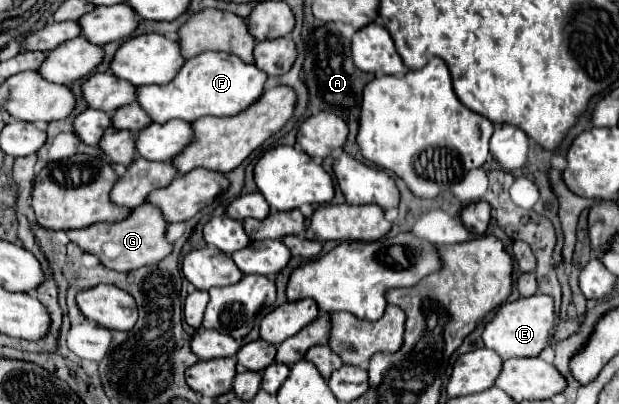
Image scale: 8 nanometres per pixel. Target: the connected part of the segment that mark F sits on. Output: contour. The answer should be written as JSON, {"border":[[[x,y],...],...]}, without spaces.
{"border":[[[209,51],[209,53],[201,53],[201,57],[193,57],[193,59],[185,61],[185,65],[181,67],[181,71],[177,73],[177,77],[171,83],[139,87],[137,89],[137,103],[149,113],[149,117],[155,123],[167,123],[171,119],[183,119],[183,121],[193,123],[193,121],[207,117],[207,115],[233,117],[233,115],[239,115],[241,111],[245,111],[247,107],[251,107],[263,95],[265,81],[267,81],[267,75],[261,73],[261,69],[257,69],[255,65],[243,63],[237,55]]]}

